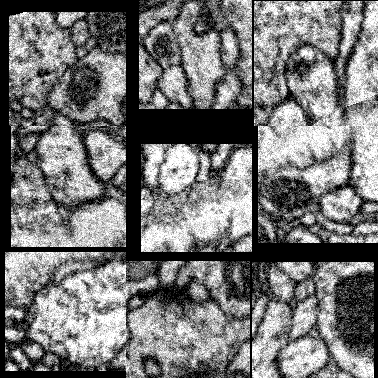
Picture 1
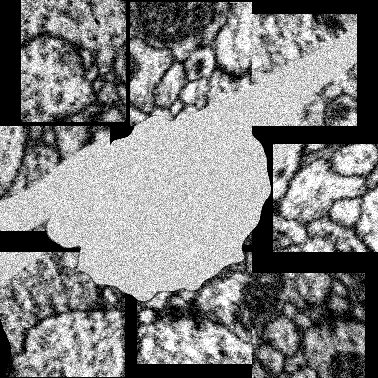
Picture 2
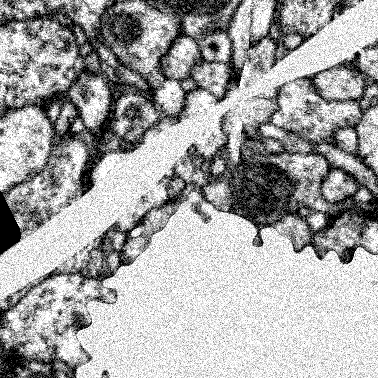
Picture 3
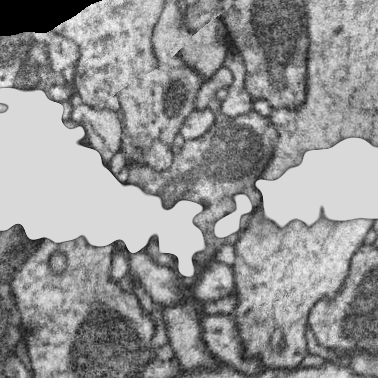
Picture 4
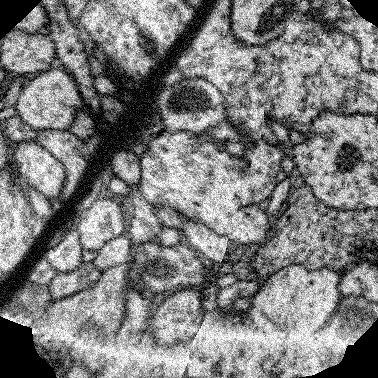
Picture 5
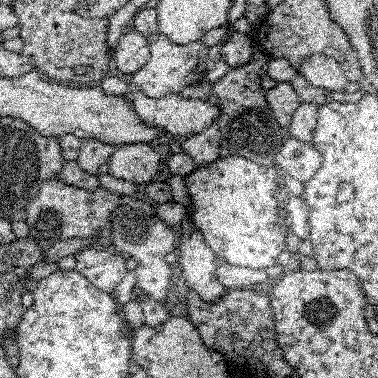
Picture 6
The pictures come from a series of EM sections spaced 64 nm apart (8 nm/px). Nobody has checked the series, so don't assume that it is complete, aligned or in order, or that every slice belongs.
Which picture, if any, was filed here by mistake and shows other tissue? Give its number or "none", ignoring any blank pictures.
4

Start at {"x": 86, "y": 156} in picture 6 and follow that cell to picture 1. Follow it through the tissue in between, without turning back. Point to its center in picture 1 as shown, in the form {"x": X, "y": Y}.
{"x": 175, "y": 86}

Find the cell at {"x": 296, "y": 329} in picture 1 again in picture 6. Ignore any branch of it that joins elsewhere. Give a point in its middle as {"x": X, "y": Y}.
{"x": 321, "y": 70}

